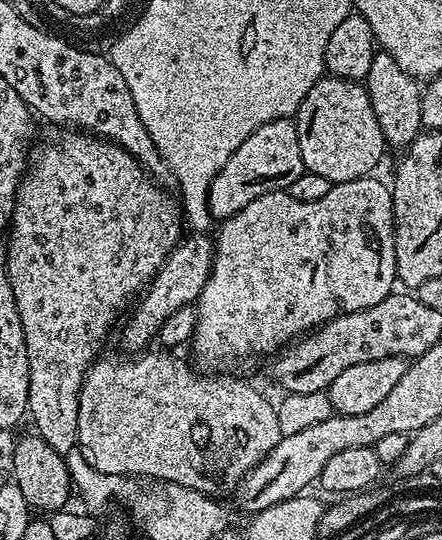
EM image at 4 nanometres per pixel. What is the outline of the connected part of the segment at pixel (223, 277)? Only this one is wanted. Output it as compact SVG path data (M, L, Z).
M371 175L333 184L331 190L315 202L298 202L287 190L267 192L222 221L220 233L218 228L214 236L216 257L212 277L194 305L196 329L190 349L197 369L227 373L236 360L275 353L335 316L378 306L378 302L393 295L395 288L392 287L397 287L398 281L392 189L385 181L383 184L376 179Z

